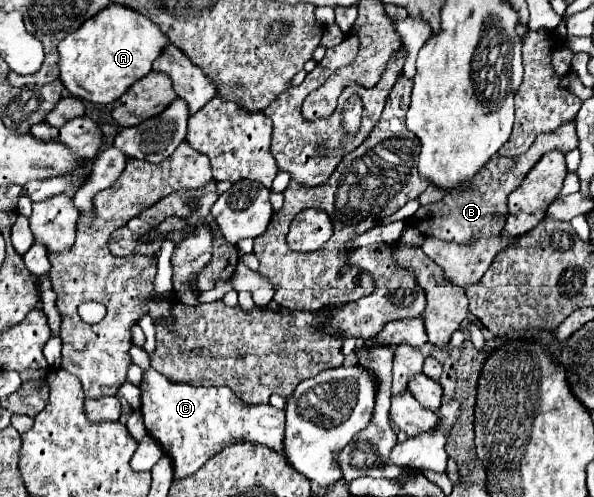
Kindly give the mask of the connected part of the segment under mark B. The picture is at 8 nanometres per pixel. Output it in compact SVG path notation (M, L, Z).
M564 122L558 130L548 132L548 134L538 134L538 138L532 142L530 150L526 150L526 154L520 154L518 158L504 158L498 156L496 160L492 158L486 168L472 180L472 184L466 190L458 190L458 192L448 192L442 200L422 206L414 216L412 216L412 224L424 234L424 236L434 236L440 240L448 240L448 242L458 242L468 246L470 242L482 238L482 236L498 236L504 230L506 224L506 214L508 214L508 206L506 206L506 198L512 190L516 190L520 186L520 182L524 180L524 176L530 172L530 168L548 152L548 150L562 150L562 152L570 152L572 148L578 146L578 134L576 134L576 122Z

